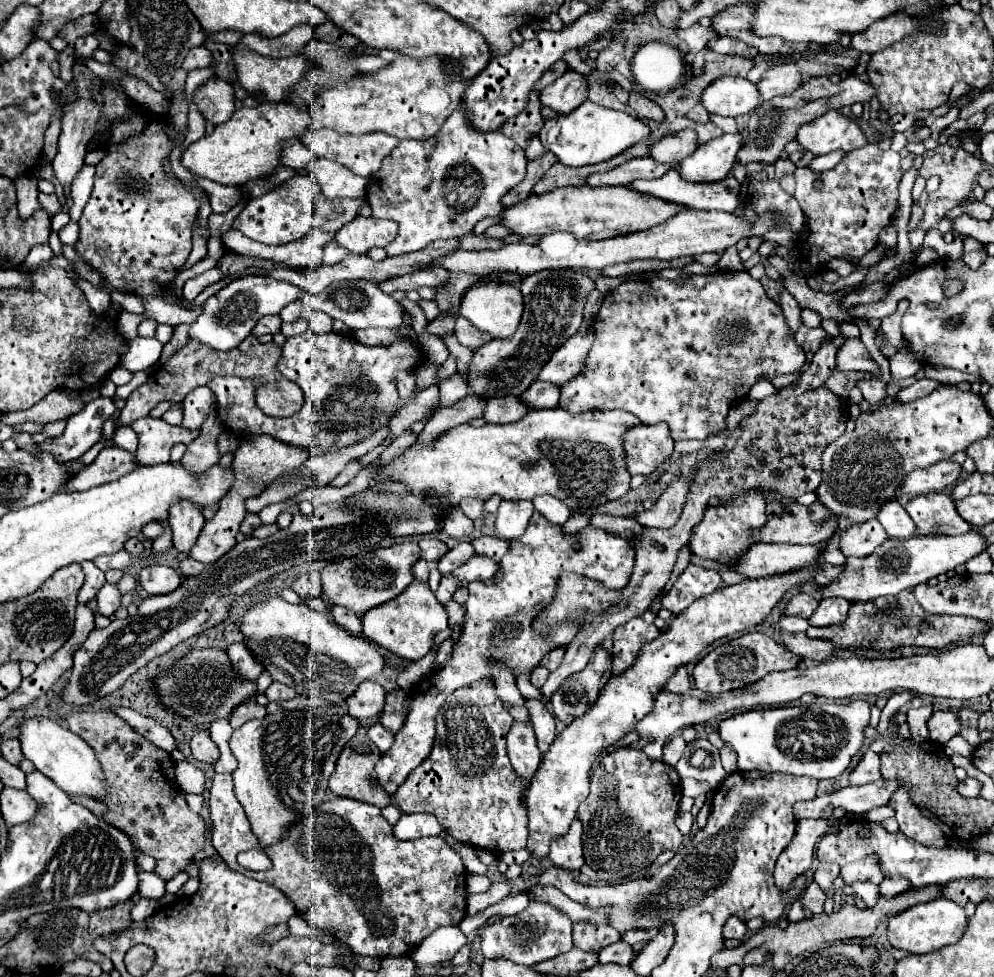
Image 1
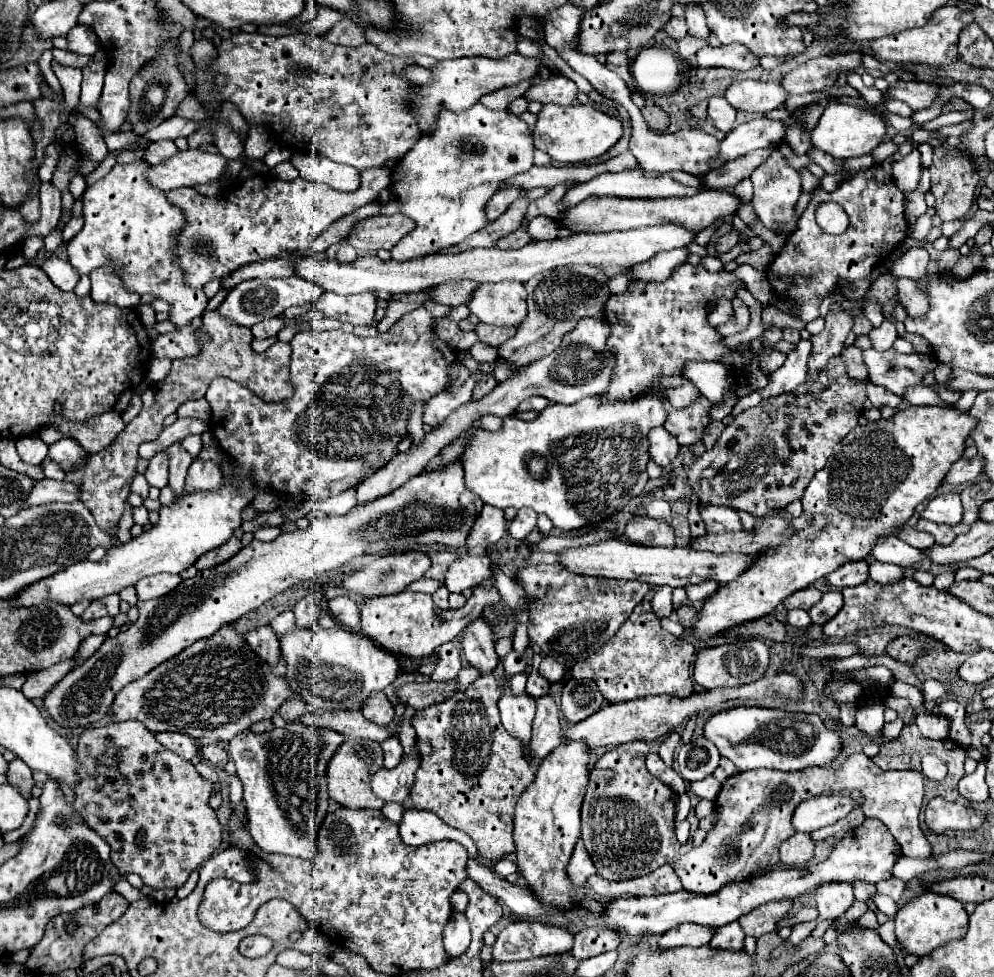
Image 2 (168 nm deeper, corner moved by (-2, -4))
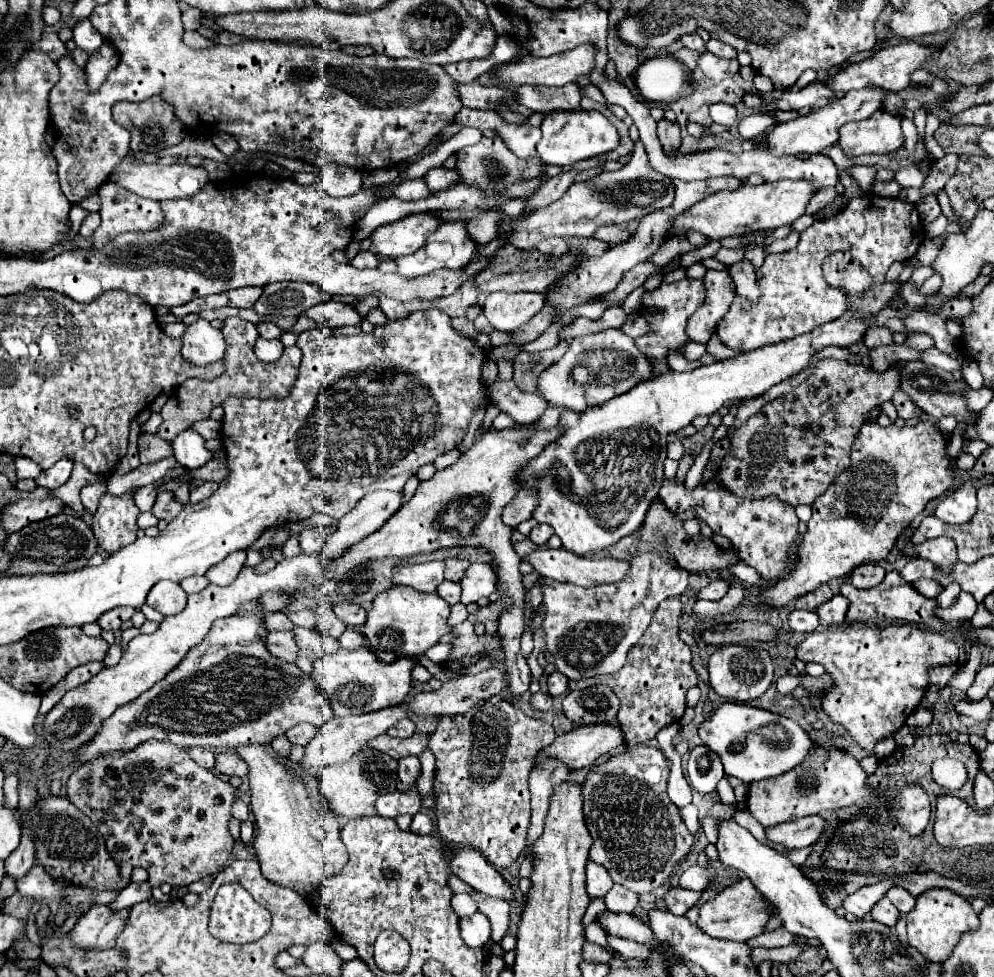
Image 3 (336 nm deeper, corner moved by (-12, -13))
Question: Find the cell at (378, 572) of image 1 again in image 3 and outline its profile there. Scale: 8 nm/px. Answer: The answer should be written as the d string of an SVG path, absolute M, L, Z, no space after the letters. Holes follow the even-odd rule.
M444 561L408 565L392 577L392 585L408 585L424 593L436 593L442 581L444 581Z

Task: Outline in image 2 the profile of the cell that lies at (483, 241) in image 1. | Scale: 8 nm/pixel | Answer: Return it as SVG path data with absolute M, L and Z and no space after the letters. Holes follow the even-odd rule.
M520 226L516 232L512 232L506 238L502 238L496 246L498 248L520 248L520 246L526 246L530 242L534 242L534 238L528 234L528 228Z

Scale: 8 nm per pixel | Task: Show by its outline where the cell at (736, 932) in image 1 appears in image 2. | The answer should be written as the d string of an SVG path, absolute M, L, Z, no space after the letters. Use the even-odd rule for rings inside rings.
M732 922L730 926L718 928L716 936L708 944L716 950L742 950L744 948L744 932L738 922Z

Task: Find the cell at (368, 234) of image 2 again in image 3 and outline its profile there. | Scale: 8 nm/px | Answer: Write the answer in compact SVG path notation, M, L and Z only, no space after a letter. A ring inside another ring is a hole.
M416 213L416 215L404 217L396 223L378 227L370 235L372 251L386 259L410 255L426 243L426 237L432 231L436 231L438 223L440 221L428 213Z

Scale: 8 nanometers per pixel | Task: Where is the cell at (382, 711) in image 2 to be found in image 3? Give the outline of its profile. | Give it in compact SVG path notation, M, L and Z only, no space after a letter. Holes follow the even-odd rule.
M402 719L400 723L396 723L394 727L388 729L388 735L392 737L410 737L414 733L414 721L412 719Z

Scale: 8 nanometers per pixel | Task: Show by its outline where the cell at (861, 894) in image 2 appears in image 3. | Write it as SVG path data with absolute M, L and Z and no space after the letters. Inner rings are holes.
M882 897L882 899L872 907L870 913L872 913L872 919L876 919L876 921L888 925L888 927L894 927L894 923L896 923L898 917L900 917L898 909L890 903L888 897Z

